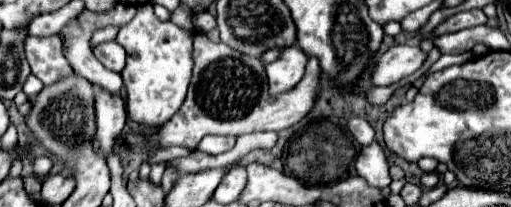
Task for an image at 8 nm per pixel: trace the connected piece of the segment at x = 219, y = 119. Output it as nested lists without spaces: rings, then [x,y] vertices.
[[[204,34],[194,36],[194,70],[192,82],[188,86],[188,96],[182,102],[182,108],[174,118],[170,118],[158,134],[150,138],[142,136],[128,136],[126,142],[136,150],[146,152],[146,144],[156,142],[158,146],[186,146],[196,150],[198,142],[206,134],[250,134],[250,132],[270,132],[270,130],[284,130],[296,122],[300,122],[314,104],[316,86],[320,80],[318,60],[310,58],[306,66],[306,76],[294,86],[294,90],[272,98],[266,86],[266,72],[260,60],[250,58],[246,54],[238,54],[230,46],[218,42],[210,42]]]

